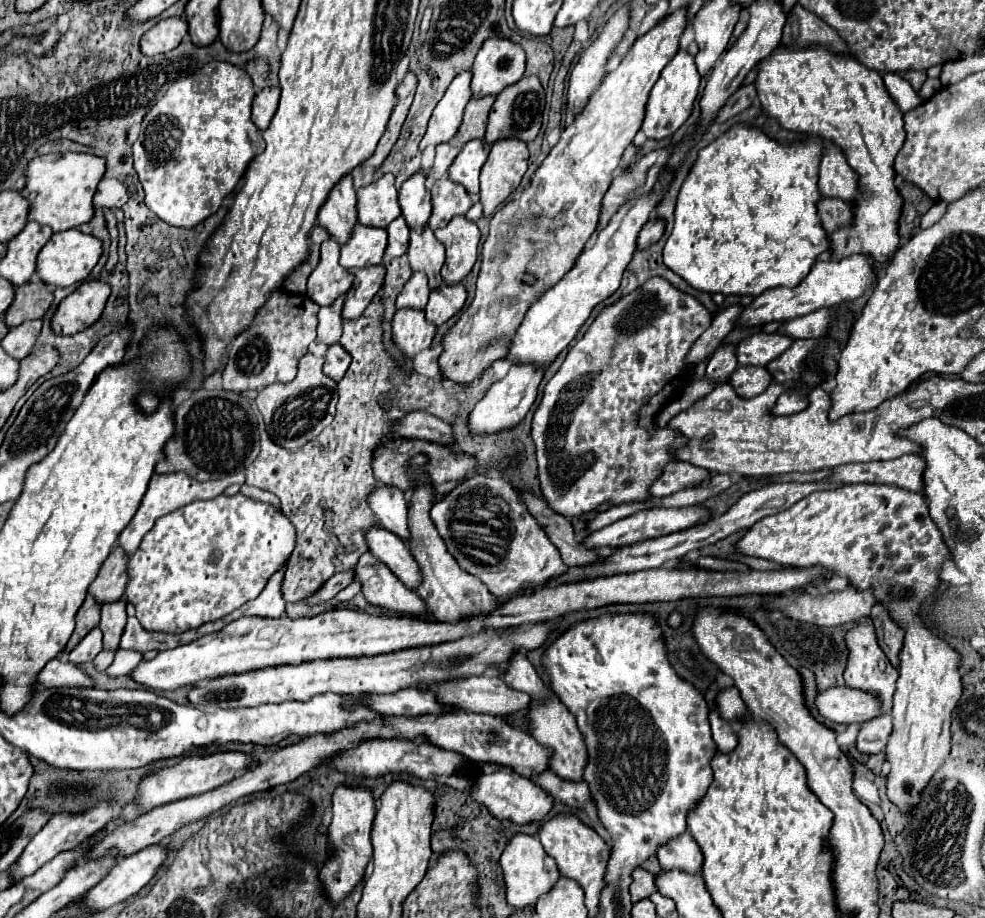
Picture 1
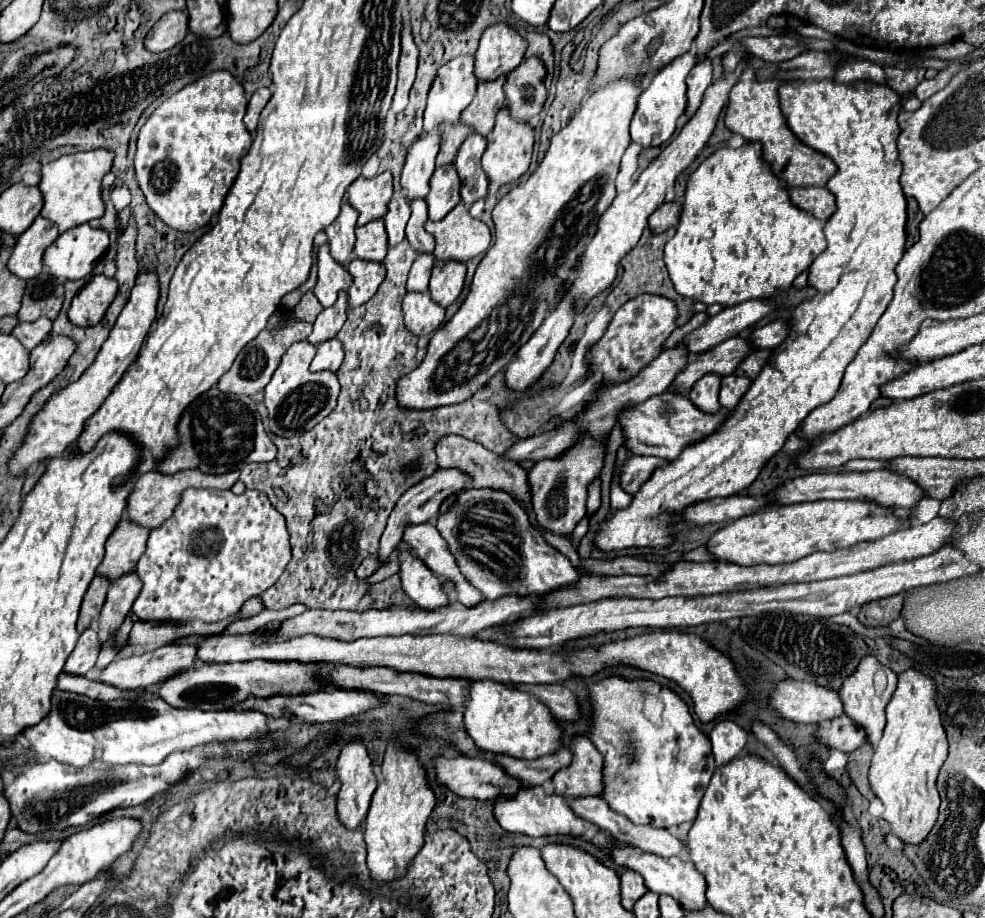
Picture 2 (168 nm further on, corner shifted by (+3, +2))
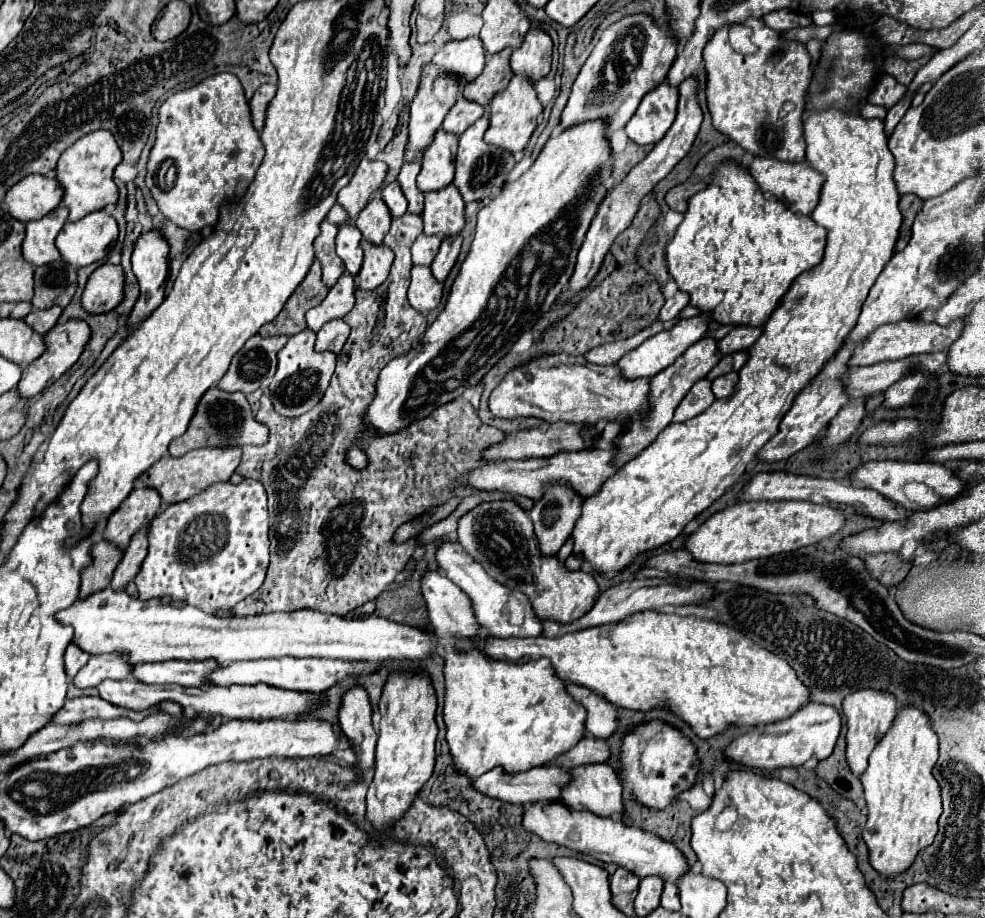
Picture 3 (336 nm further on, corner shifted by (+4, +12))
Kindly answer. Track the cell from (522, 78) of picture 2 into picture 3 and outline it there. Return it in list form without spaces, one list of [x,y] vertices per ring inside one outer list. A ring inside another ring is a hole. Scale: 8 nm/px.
[[[531,27],[519,49],[511,55],[511,69],[515,73],[527,73],[529,79],[539,81],[551,69],[553,41],[541,27]]]

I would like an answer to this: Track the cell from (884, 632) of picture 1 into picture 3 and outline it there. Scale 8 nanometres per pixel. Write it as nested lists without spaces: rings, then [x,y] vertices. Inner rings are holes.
[[[881,553],[881,555],[867,555],[865,565],[877,581],[881,581],[885,587],[893,587],[905,579],[909,569],[913,567],[911,561],[905,561],[899,557],[899,553]]]

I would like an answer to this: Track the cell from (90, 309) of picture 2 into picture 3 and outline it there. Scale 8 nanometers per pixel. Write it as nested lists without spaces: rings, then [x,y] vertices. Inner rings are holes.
[[[105,263],[97,267],[85,287],[85,293],[81,297],[83,309],[87,313],[109,313],[113,311],[121,299],[123,299],[123,285],[125,275],[121,265]]]

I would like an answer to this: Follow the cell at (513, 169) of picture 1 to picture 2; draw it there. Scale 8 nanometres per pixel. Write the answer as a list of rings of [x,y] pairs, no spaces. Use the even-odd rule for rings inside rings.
[[[500,109],[496,115],[496,125],[494,131],[488,137],[488,147],[482,155],[482,169],[490,179],[490,187],[502,187],[508,183],[518,181],[530,165],[532,157],[532,145],[534,145],[534,131],[528,123],[520,123],[512,119],[506,109]]]

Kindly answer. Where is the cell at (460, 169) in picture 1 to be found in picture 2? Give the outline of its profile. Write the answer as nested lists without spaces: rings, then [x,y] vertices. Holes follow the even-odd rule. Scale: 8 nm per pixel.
[[[472,133],[460,147],[454,165],[458,171],[458,177],[462,181],[460,197],[464,203],[474,203],[476,199],[486,197],[488,193],[488,177],[480,167],[480,157],[486,149],[486,137]]]

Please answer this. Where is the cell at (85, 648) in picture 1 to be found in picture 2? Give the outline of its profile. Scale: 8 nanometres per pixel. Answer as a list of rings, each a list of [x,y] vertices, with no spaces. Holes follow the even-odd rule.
[[[88,627],[80,635],[74,651],[70,653],[70,657],[68,657],[66,665],[64,665],[64,671],[72,673],[72,675],[86,675],[96,663],[96,657],[100,653],[98,645],[102,645],[98,633],[92,627]]]

